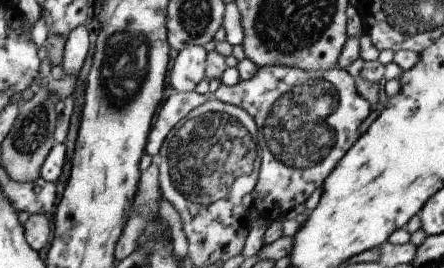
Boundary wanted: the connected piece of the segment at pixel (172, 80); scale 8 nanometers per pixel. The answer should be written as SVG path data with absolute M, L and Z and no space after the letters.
M186 45L180 49L168 75L170 87L178 93L192 92L196 83L205 78L206 55L207 52L201 46Z

